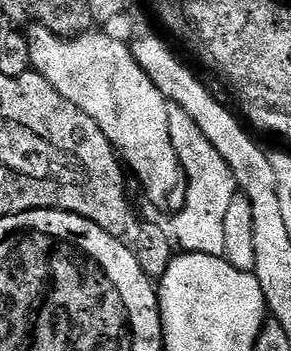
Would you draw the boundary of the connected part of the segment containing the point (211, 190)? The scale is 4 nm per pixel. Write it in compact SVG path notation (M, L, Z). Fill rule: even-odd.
M170 106L169 128L171 129L171 145L175 145L175 153L185 170L188 181L187 201L181 211L176 212L173 235L184 252L207 253L209 256L224 256L224 224L227 210L238 192L237 180L232 169L227 165L215 149L211 141L201 132L199 124L181 107Z

